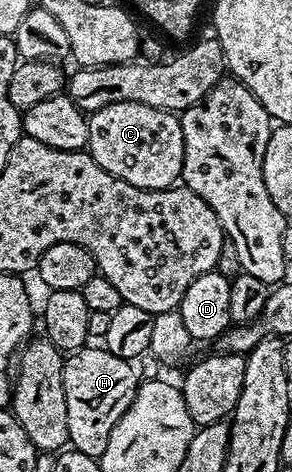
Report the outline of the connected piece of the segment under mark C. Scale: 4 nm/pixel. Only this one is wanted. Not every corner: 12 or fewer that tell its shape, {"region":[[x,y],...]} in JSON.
{"region":[[138,101],[91,112],[106,173],[161,191],[184,174],[180,115]]}

